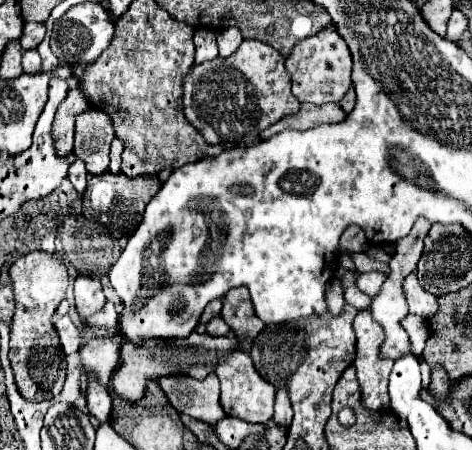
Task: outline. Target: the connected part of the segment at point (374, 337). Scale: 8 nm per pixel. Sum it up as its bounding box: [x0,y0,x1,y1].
[354,309,392,411]

